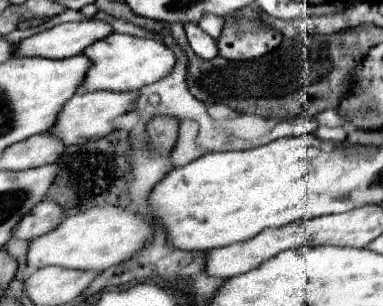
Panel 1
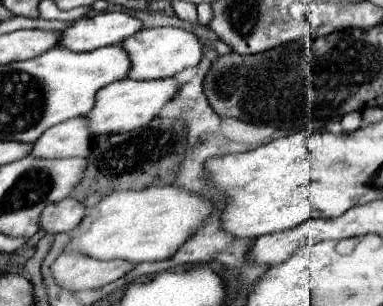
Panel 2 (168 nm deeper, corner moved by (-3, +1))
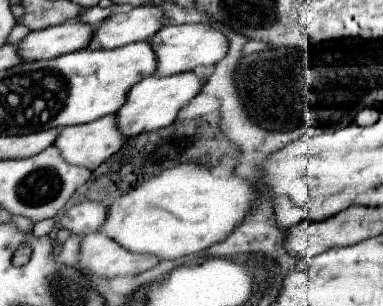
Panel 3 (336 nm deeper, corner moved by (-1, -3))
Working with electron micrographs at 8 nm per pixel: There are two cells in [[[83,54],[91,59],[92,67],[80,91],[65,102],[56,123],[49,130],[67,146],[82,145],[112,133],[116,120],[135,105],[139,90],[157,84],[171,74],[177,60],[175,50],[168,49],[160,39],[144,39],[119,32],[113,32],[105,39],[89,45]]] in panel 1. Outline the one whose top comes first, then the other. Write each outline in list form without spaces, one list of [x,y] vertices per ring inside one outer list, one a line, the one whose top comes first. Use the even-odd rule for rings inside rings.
[[[113,32],[105,39],[89,45],[83,54],[91,59],[92,67],[80,87],[81,92],[139,91],[147,85],[157,84],[171,74],[177,60],[175,50],[168,49],[160,39],[144,39],[119,32]]]
[[[139,91],[76,92],[68,102],[65,102],[58,118],[56,118],[56,123],[49,131],[60,137],[67,146],[82,145],[87,141],[101,139],[114,131],[116,120],[131,110],[138,96]]]

